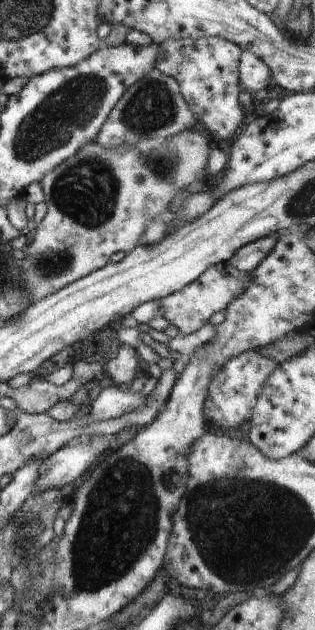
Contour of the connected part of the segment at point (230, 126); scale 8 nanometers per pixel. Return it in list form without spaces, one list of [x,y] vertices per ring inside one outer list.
[[[218,36],[200,39],[167,39],[160,45],[160,59],[156,59],[156,69],[173,77],[179,85],[188,109],[195,113],[200,125],[210,131],[213,137],[228,141],[240,123],[244,121],[246,110],[238,103],[240,95],[239,59],[241,49],[236,43]]]

